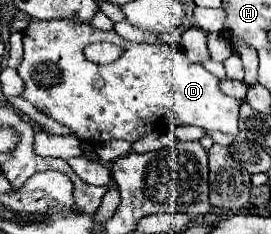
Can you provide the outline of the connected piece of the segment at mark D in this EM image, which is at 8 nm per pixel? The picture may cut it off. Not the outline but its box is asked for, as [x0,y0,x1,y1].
[18,19,240,145]

